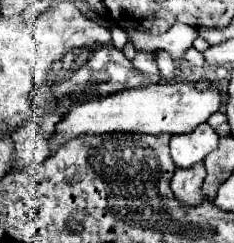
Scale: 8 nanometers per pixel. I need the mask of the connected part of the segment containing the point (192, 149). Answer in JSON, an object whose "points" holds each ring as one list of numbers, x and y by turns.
{"points":[[200,123,196,131,172,135,170,151,176,167,192,167,194,163,206,159,208,151,214,151,218,143,218,133,208,125]]}

